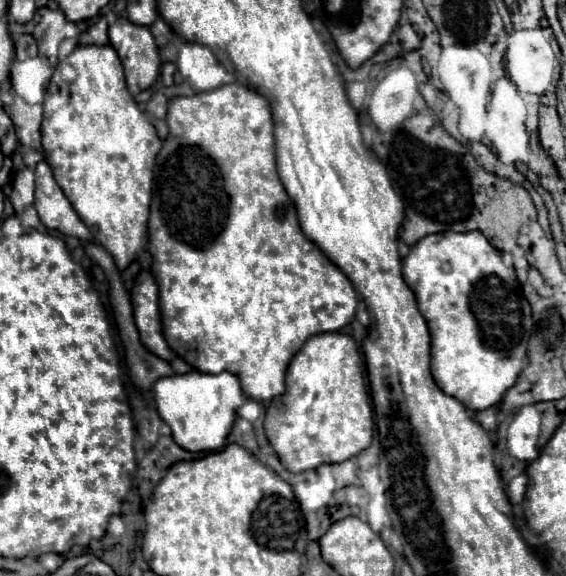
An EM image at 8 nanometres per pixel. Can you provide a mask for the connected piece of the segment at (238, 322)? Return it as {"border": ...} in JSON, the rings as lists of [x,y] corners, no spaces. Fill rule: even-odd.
{"border":[[[231,83],[213,91],[197,93],[193,97],[175,97],[169,101],[167,111],[169,137],[163,141],[163,149],[157,155],[155,163],[155,183],[151,199],[151,215],[147,223],[147,251],[151,253],[151,273],[159,287],[159,309],[163,323],[163,337],[167,345],[193,369],[201,373],[221,373],[233,371],[241,379],[241,389],[249,399],[271,401],[277,395],[285,393],[285,371],[293,355],[303,347],[303,343],[323,331],[339,331],[355,315],[357,293],[351,281],[341,269],[327,259],[327,255],[301,233],[293,201],[285,193],[277,169],[275,169],[275,141],[273,141],[273,119],[269,103],[263,95],[247,89],[245,85]]]}

